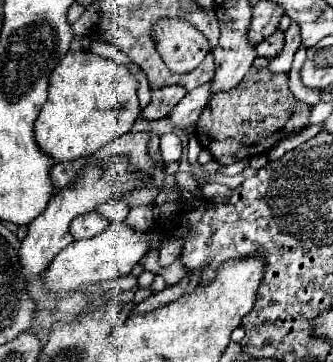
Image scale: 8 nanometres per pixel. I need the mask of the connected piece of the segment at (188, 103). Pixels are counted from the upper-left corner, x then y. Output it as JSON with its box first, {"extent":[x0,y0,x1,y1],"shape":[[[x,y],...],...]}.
{"extent":[169,82,213,132],"shape":[[[207,82],[195,90],[191,90],[169,114],[169,120],[173,126],[193,132],[195,128],[195,120],[199,120],[199,112],[203,112],[203,108],[207,106],[209,98],[213,94],[213,82]]]}

